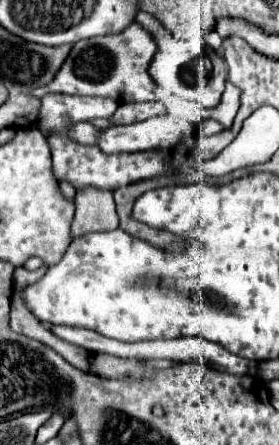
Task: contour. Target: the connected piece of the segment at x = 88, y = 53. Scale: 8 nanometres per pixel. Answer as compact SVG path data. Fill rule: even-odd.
M138 23L126 27L124 33L106 35L106 37L92 37L74 43L66 65L58 71L52 83L46 87L38 87L32 91L34 97L42 99L48 93L62 93L62 95L88 95L88 97L108 97L116 103L142 103L142 101L156 101L156 83L148 75L148 65L154 59L158 47L152 35L142 29Z

